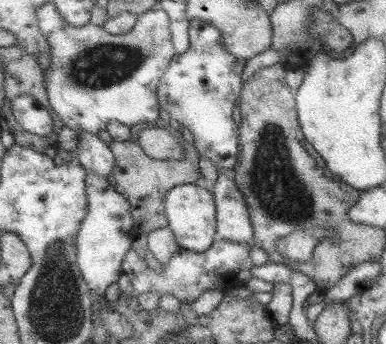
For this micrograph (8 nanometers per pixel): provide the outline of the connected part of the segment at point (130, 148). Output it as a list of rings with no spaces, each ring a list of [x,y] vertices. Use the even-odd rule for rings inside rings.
[[[159,117],[155,121],[147,121],[136,123],[129,129],[129,139],[125,141],[115,141],[109,144],[111,154],[113,154],[114,163],[111,176],[107,178],[107,182],[123,195],[129,205],[131,205],[130,213],[134,222],[135,232],[149,233],[153,229],[167,226],[167,217],[165,217],[163,201],[165,195],[175,186],[182,184],[196,184],[199,182],[198,153],[195,146],[183,140],[180,137],[180,144],[183,148],[183,160],[157,160],[151,159],[147,154],[143,153],[141,146],[138,144],[138,135],[141,130],[151,128],[153,126],[164,128],[172,131],[168,122],[163,121]]]

